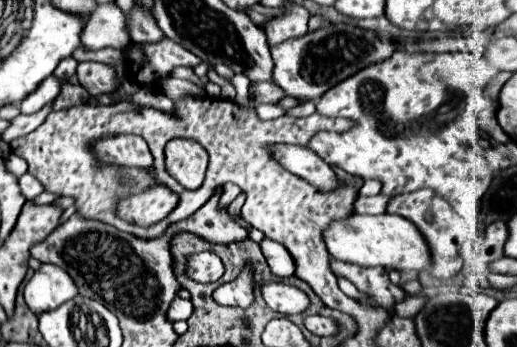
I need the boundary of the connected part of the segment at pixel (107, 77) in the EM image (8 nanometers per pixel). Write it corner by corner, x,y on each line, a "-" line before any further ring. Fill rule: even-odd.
86,61
78,65
78,81
88,89
88,93
100,95
100,93
112,93
118,89
118,81
114,77
114,69
104,63

